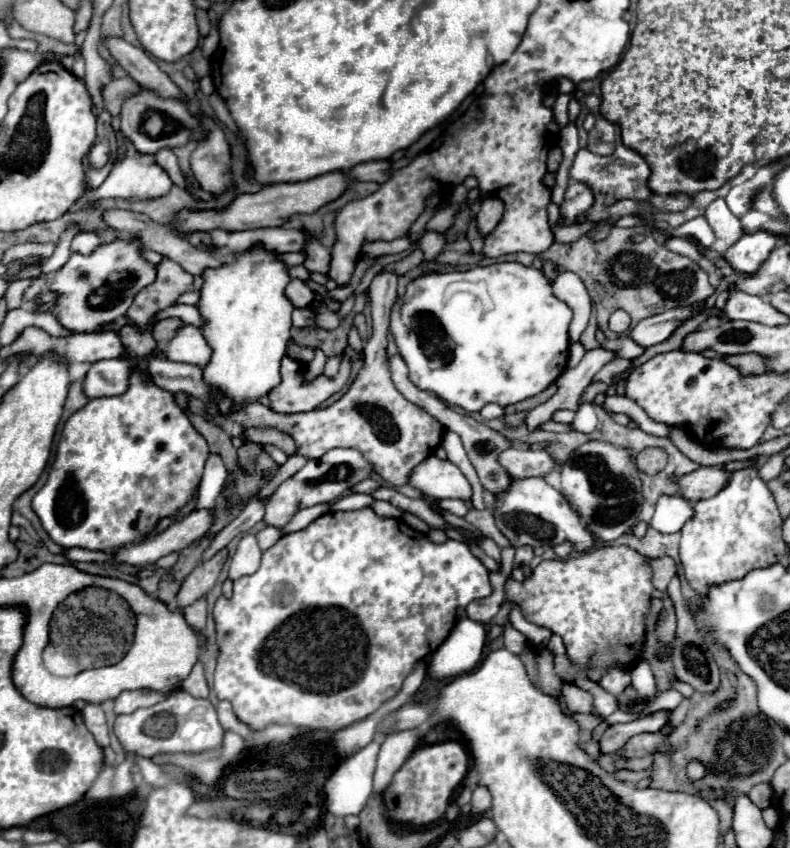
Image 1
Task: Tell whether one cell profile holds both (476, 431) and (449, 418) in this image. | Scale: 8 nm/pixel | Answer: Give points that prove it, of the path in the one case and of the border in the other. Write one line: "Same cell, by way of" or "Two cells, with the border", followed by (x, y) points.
Same cell, by way of (463, 426)

